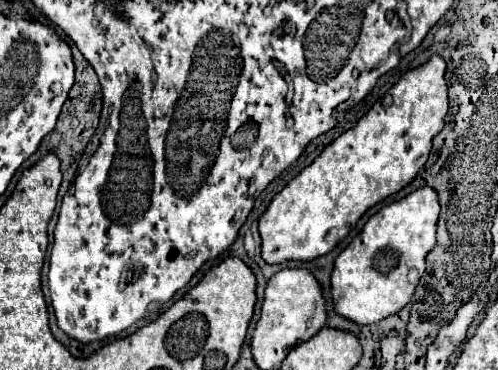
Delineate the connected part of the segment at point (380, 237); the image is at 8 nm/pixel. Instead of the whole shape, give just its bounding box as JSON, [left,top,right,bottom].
[331,187,439,325]

